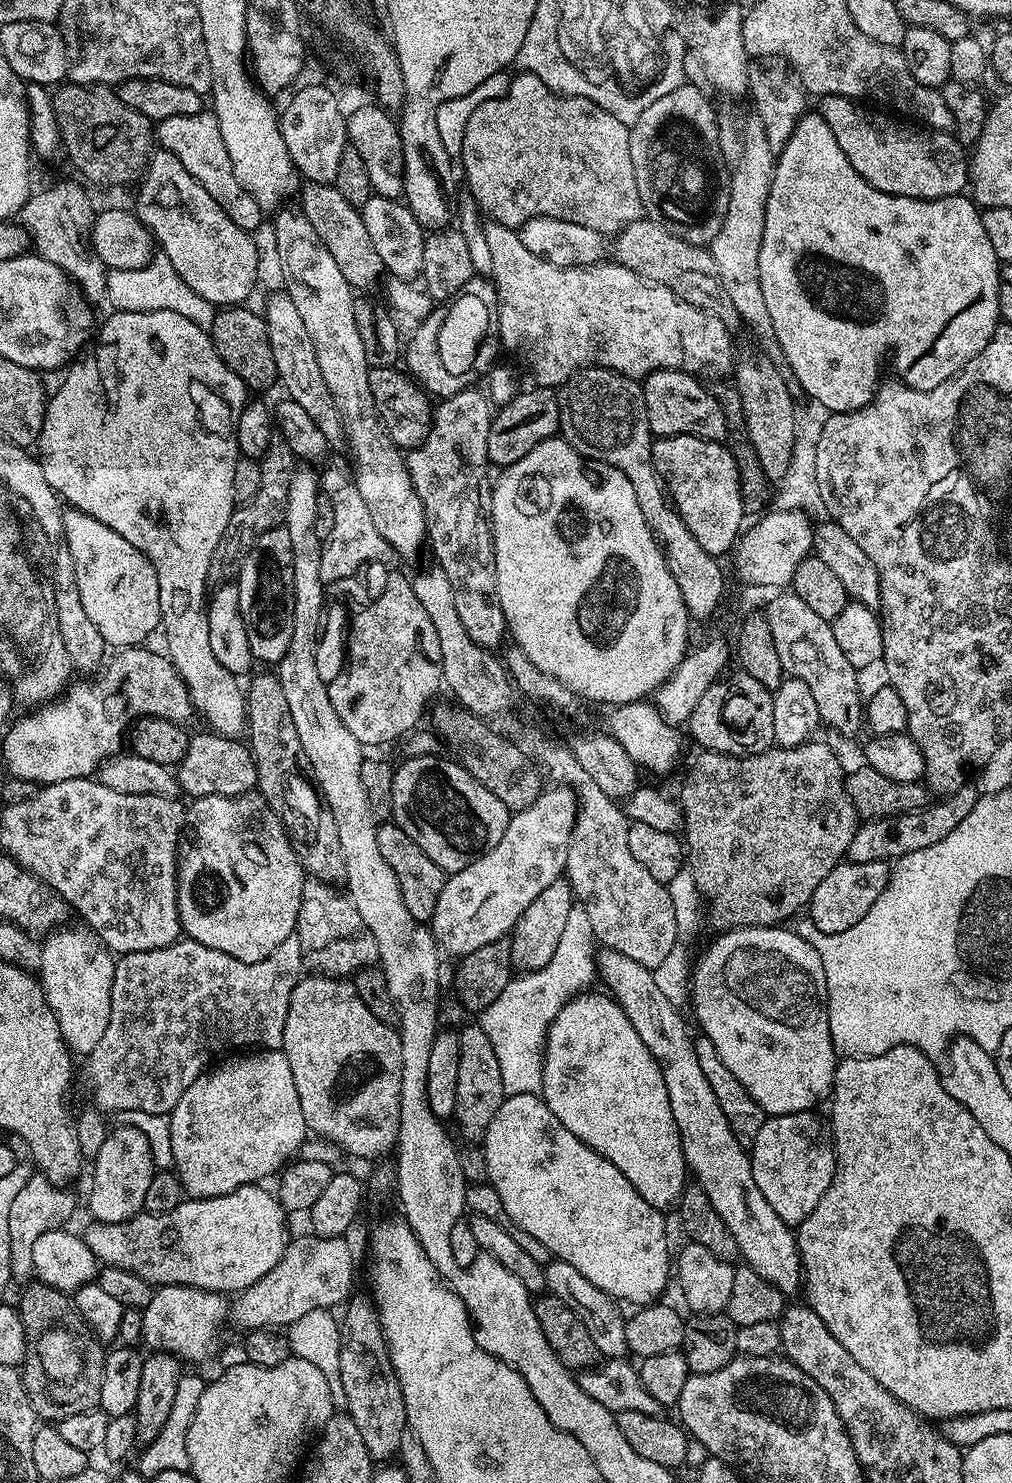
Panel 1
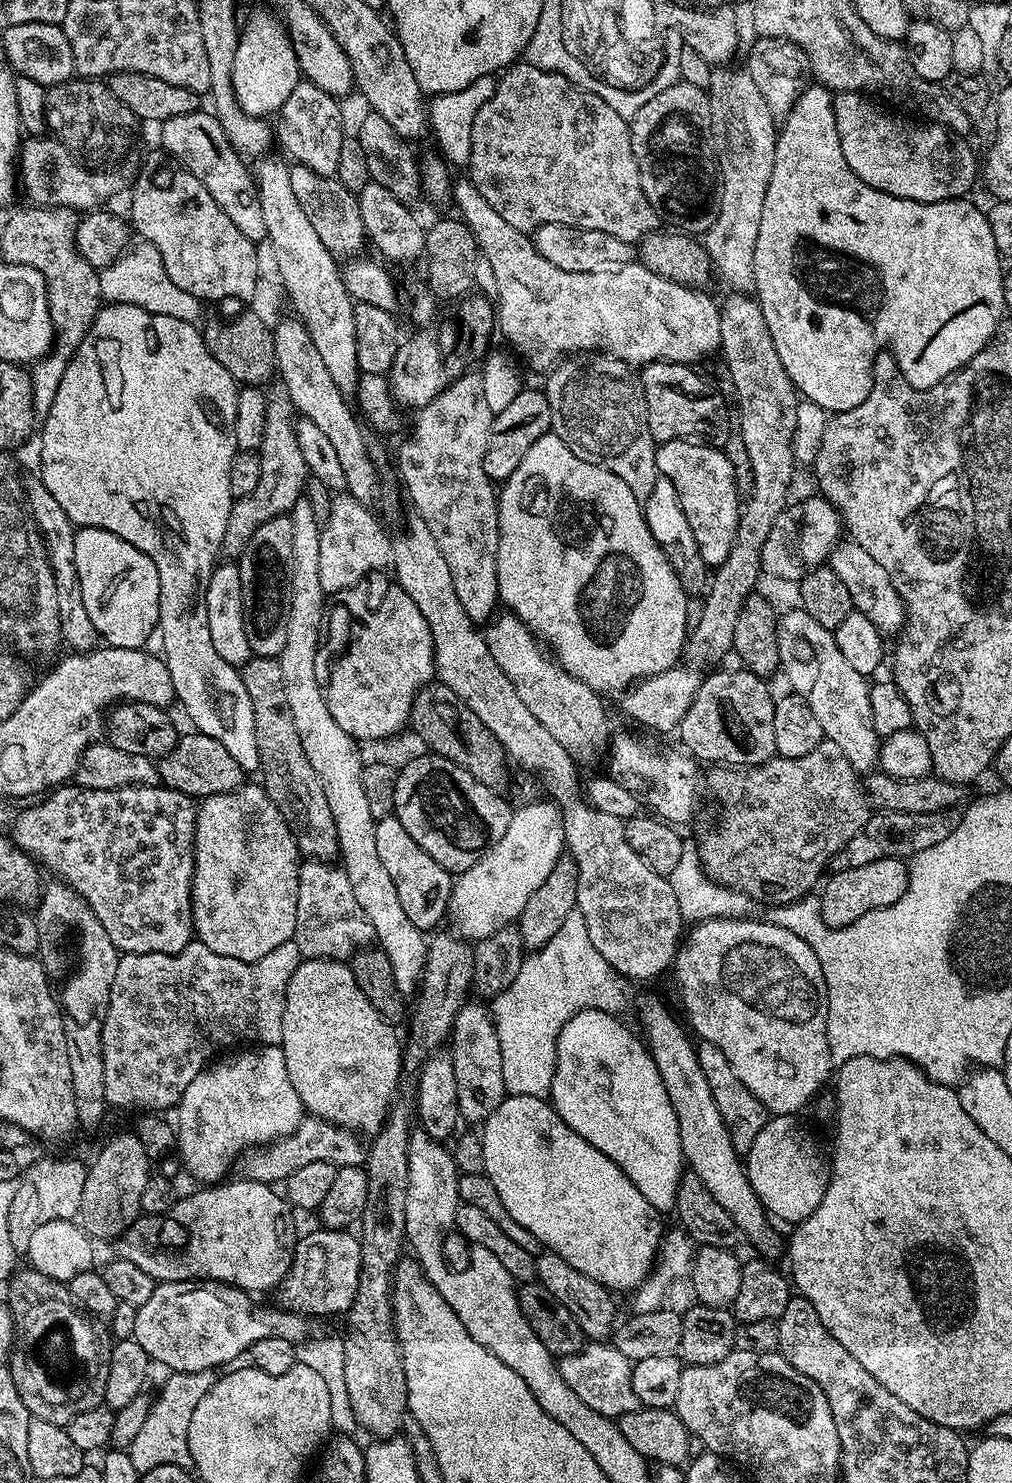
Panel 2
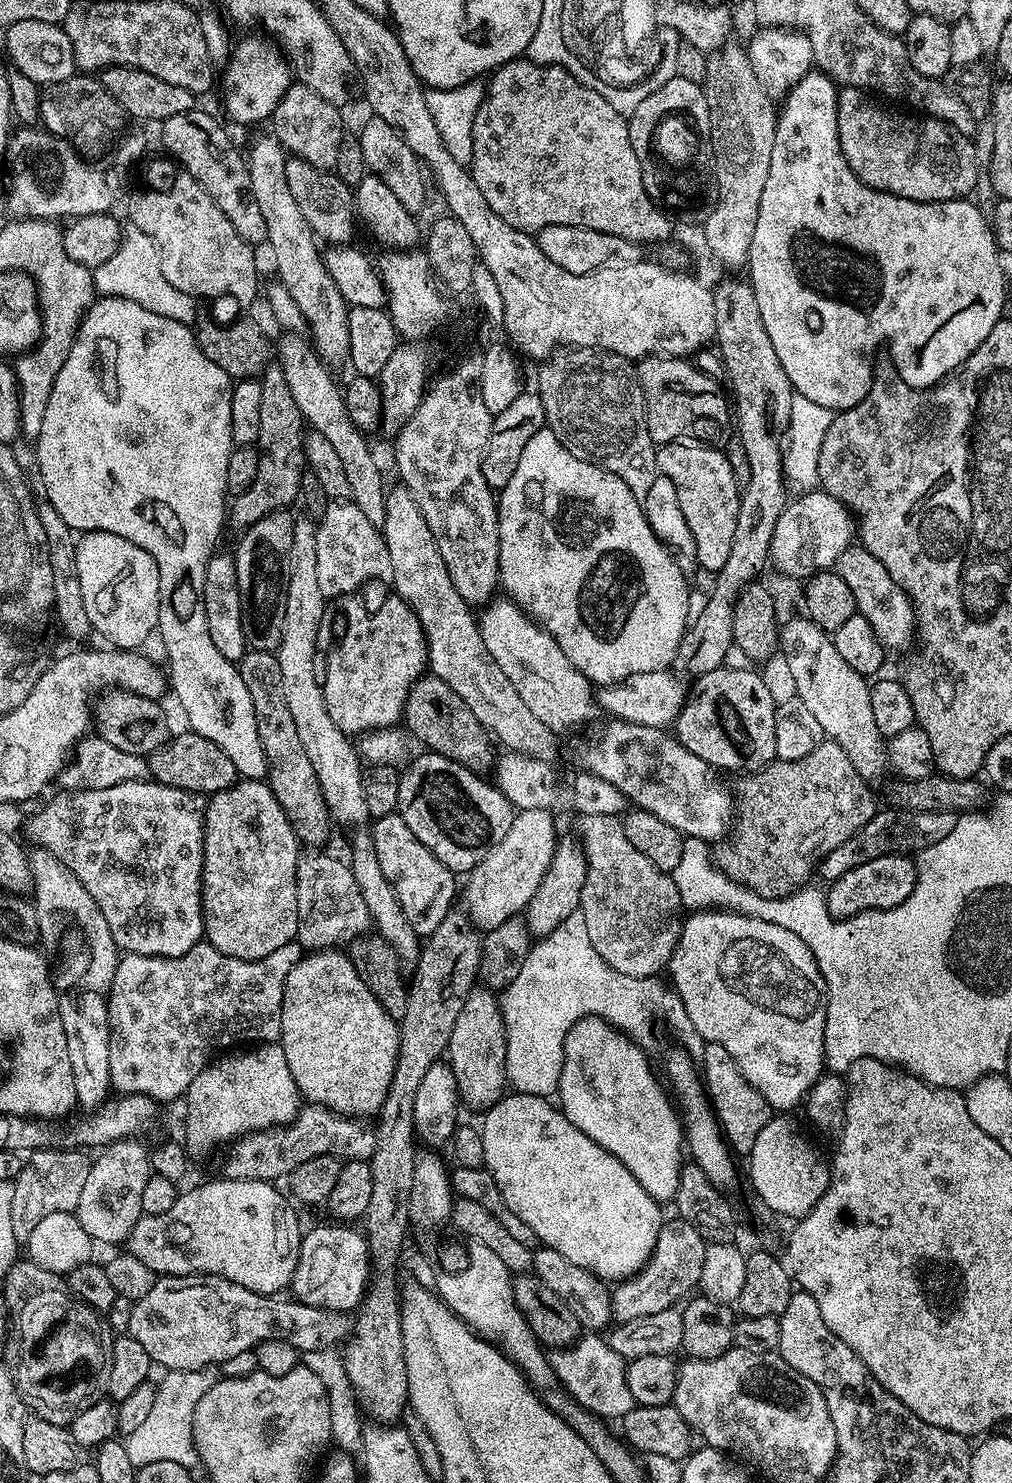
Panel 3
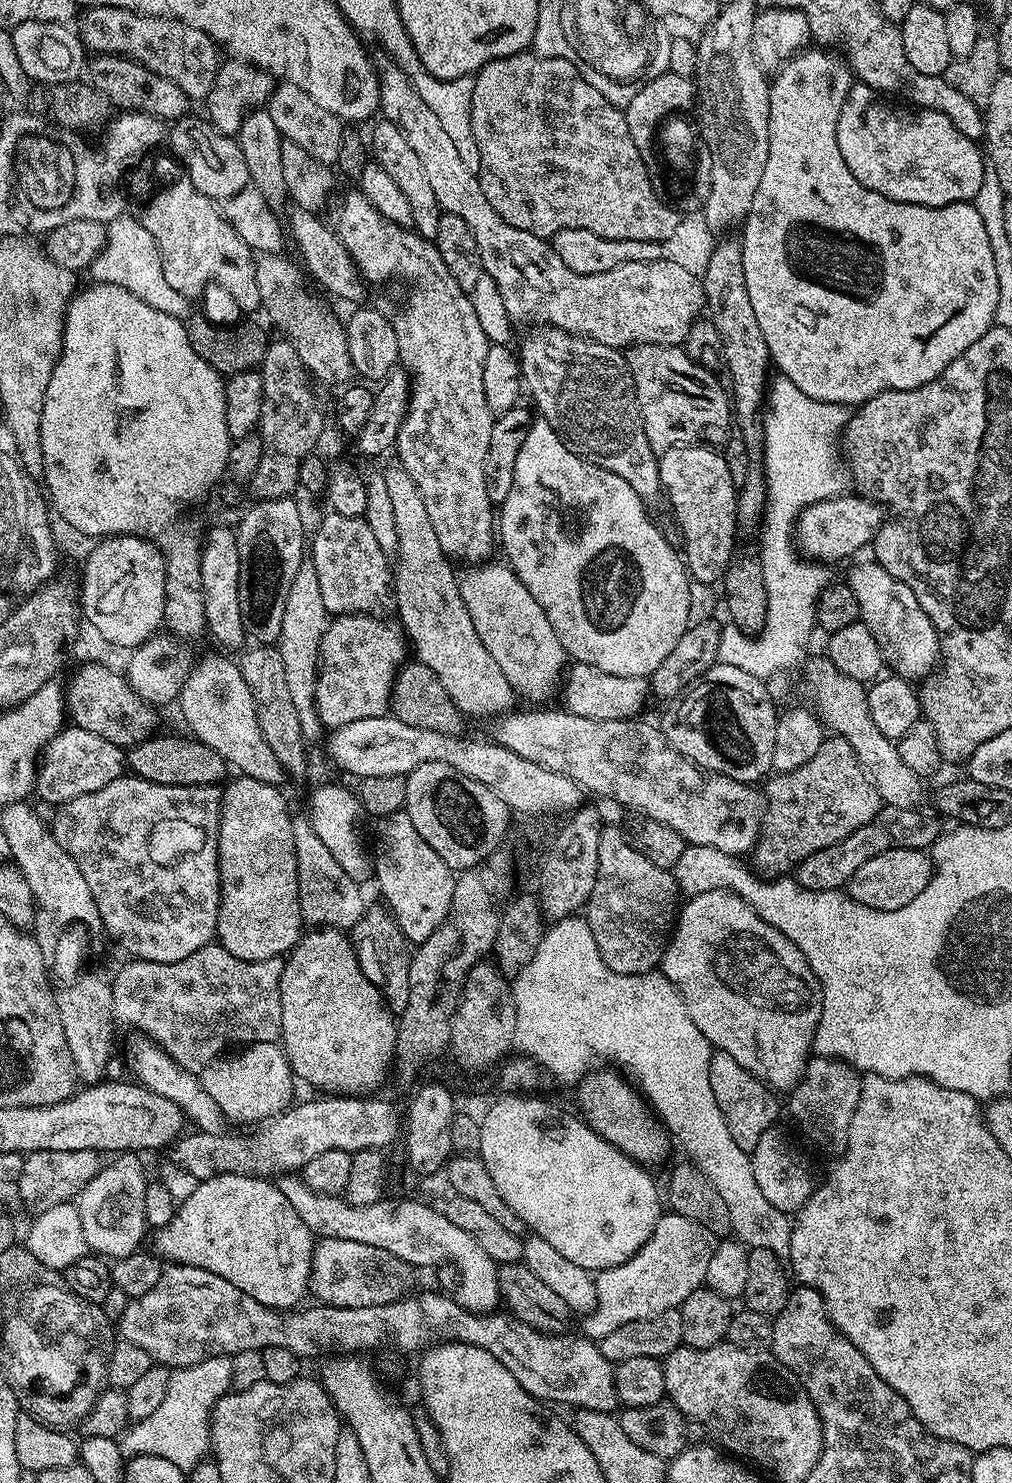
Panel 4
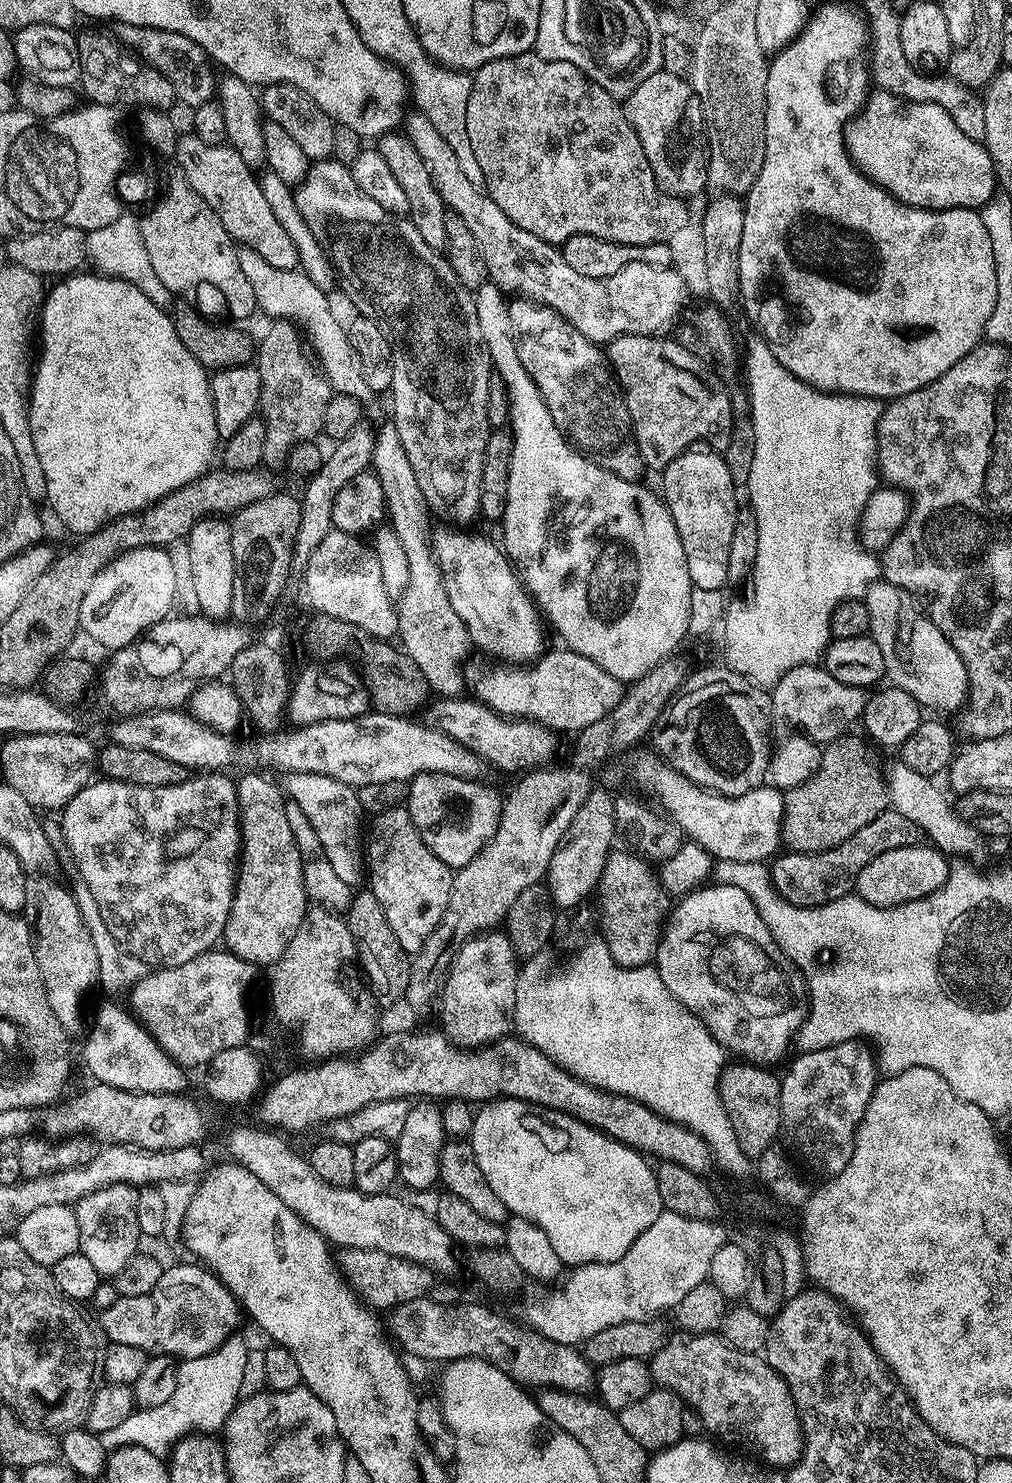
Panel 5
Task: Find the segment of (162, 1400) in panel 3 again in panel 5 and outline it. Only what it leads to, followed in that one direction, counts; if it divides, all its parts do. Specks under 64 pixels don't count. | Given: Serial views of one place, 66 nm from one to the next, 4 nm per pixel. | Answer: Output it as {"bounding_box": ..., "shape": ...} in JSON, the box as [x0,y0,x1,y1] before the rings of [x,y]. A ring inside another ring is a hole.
{"bounding_box":[99,1334,248,1454],"shape":[[[236,1334],[229,1336],[222,1346],[218,1346],[218,1350],[210,1354],[180,1360],[176,1365],[178,1382],[174,1382],[169,1400],[162,1402],[162,1406],[133,1410],[126,1422],[99,1436],[102,1446],[109,1450],[142,1446],[142,1450],[168,1454],[190,1435],[219,1433],[242,1399],[240,1387],[244,1384],[244,1367],[248,1364],[248,1344],[238,1337]]]}

